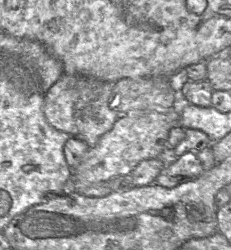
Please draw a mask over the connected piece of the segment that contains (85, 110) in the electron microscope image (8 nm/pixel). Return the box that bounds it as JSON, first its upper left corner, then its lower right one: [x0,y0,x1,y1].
[43,74,121,147]

